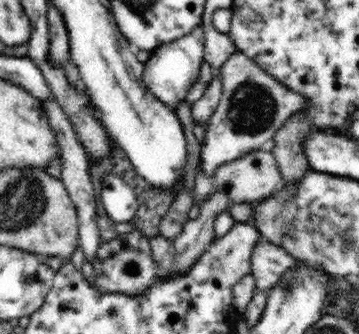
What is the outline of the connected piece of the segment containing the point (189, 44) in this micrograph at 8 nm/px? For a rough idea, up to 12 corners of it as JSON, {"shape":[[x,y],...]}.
{"shape":[[204,27],[156,48],[142,82],[174,112],[198,82]]}

